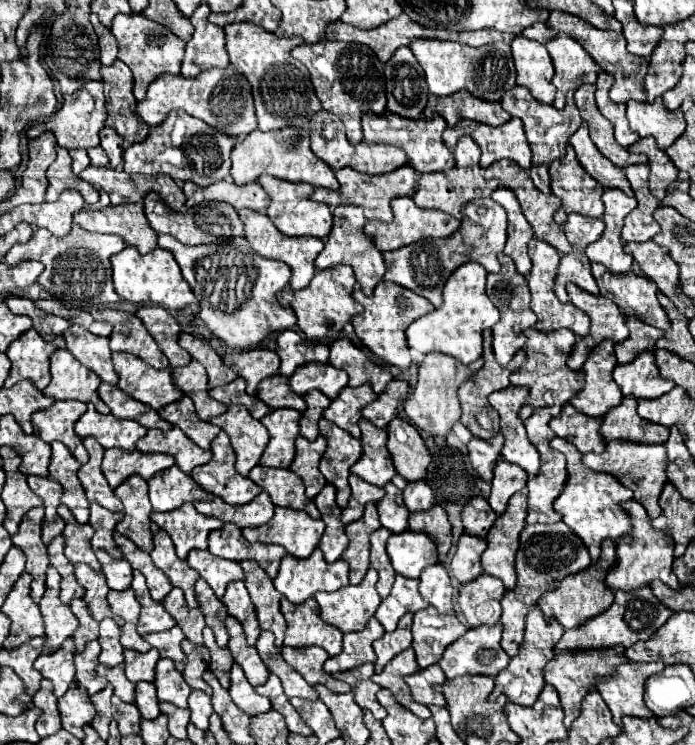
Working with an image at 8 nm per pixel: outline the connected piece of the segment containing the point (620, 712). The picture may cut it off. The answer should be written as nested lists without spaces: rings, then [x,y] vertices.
[[[626,662],[618,666],[618,674],[614,674],[608,680],[598,682],[598,692],[608,704],[614,722],[622,728],[622,718],[624,716],[634,716],[634,718],[650,718],[652,712],[644,706],[642,696],[644,696],[644,682],[648,676],[664,670],[662,662]]]

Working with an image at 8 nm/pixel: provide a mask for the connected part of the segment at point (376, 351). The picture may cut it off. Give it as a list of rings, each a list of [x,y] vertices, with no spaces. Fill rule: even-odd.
[[[378,282],[372,296],[366,296],[358,290],[358,292],[354,292],[354,298],[364,306],[364,312],[352,318],[352,326],[354,326],[354,332],[360,338],[360,342],[376,358],[406,370],[410,366],[410,352],[408,352],[408,344],[406,344],[406,328],[416,318],[432,312],[434,306],[426,298],[422,298],[422,296],[414,294],[412,290],[398,286],[394,282]]]

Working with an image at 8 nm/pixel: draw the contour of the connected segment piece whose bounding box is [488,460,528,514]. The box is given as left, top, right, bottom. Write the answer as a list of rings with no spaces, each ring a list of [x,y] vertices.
[[[500,460],[494,468],[492,494],[488,498],[494,512],[502,514],[502,510],[506,510],[506,504],[508,504],[510,496],[516,494],[516,492],[526,490],[526,482],[528,482],[528,474],[520,466]]]

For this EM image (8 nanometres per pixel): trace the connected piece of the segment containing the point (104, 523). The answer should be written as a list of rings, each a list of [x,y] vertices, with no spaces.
[[[96,502],[90,504],[90,526],[94,528],[92,548],[94,550],[106,550],[114,558],[122,558],[122,550],[114,546],[114,528],[122,520],[120,512],[110,512],[104,506],[98,506]]]

